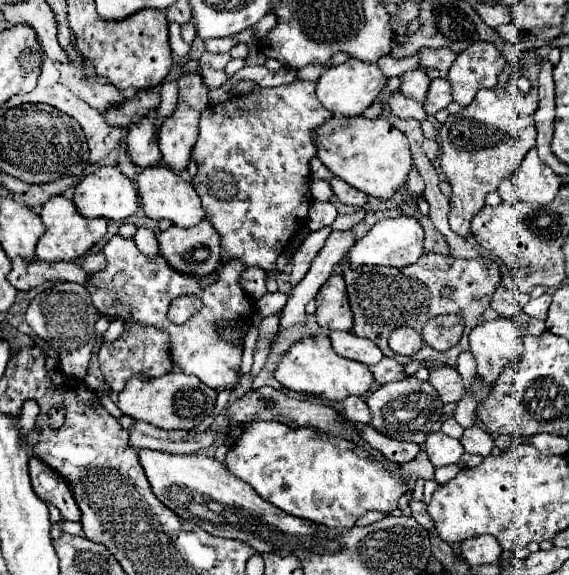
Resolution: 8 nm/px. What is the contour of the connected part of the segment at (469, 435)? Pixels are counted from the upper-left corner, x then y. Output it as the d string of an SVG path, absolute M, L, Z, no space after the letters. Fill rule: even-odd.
M479 419L475 423L475 427L465 429L465 433L463 433L463 437L459 441L461 441L461 445L465 447L467 453L475 453L475 455L481 455L481 457L487 457L491 453L491 449L493 449L493 439L479 425Z

